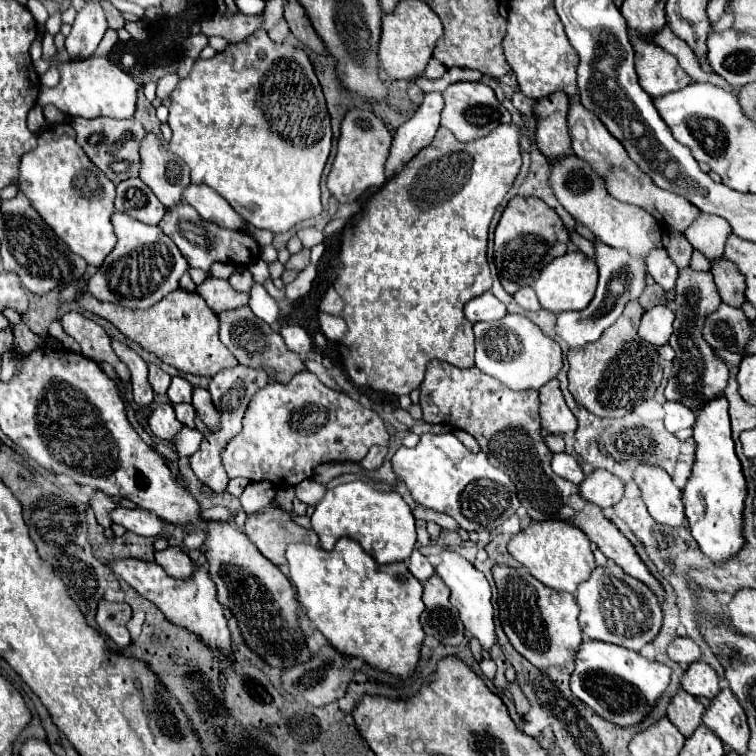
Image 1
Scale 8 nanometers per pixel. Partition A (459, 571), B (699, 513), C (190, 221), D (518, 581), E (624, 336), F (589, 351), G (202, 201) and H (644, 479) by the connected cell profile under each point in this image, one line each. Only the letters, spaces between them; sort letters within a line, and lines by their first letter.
A
B
C
D
E F
G
H

